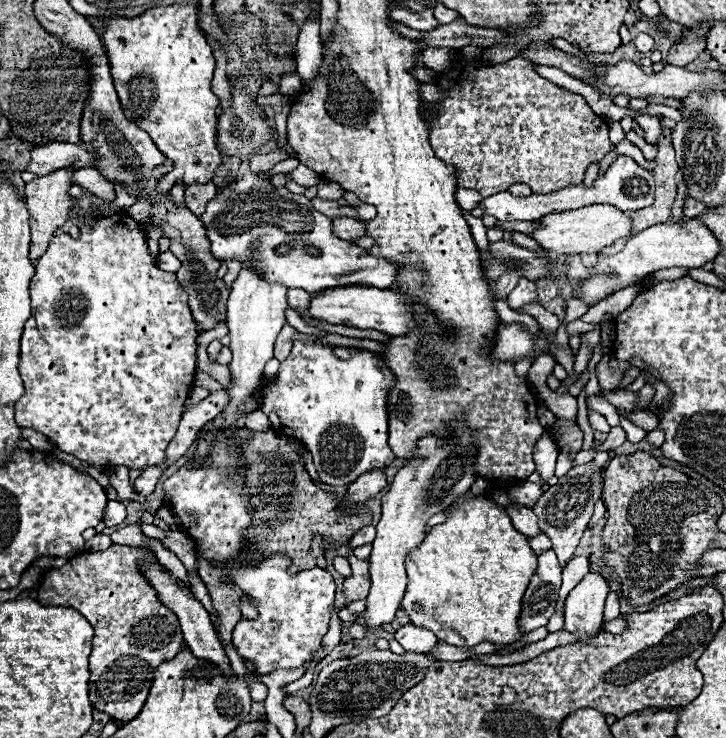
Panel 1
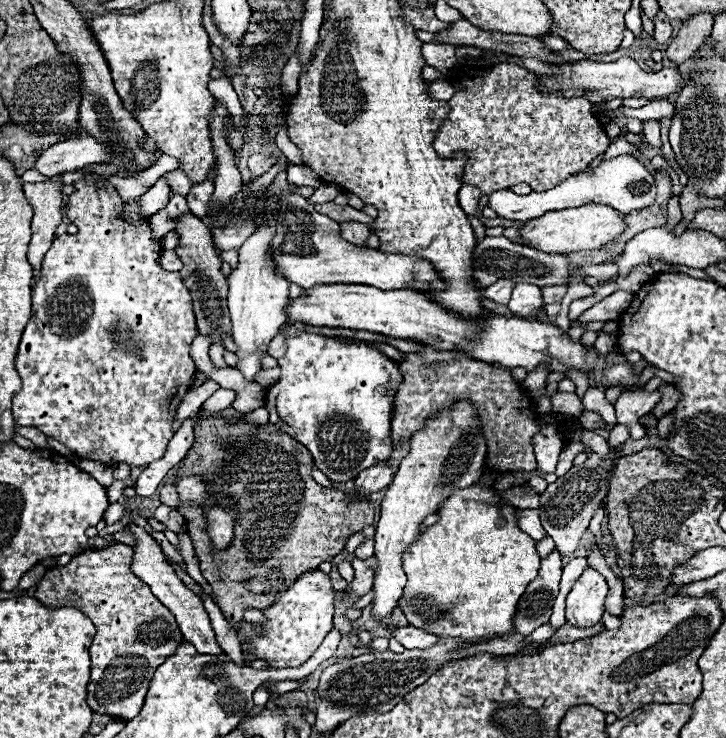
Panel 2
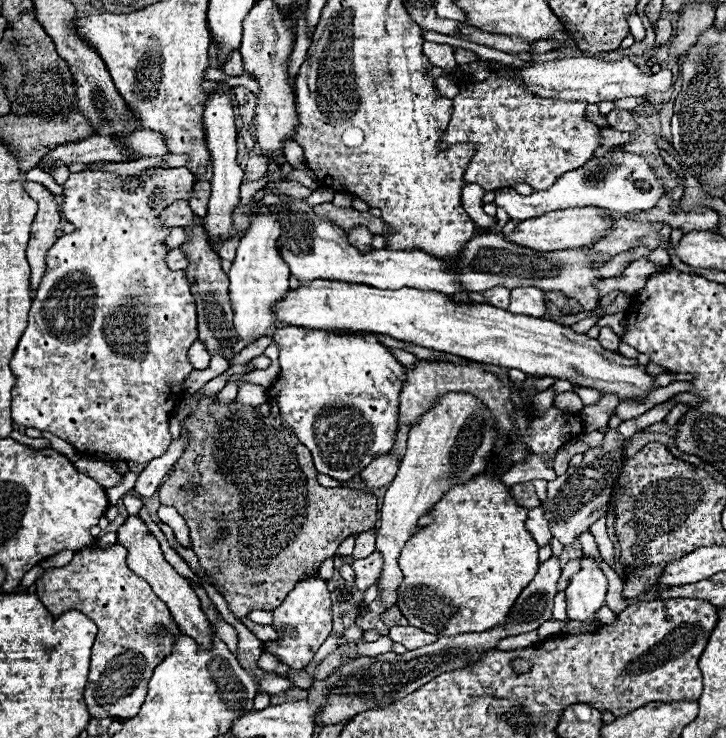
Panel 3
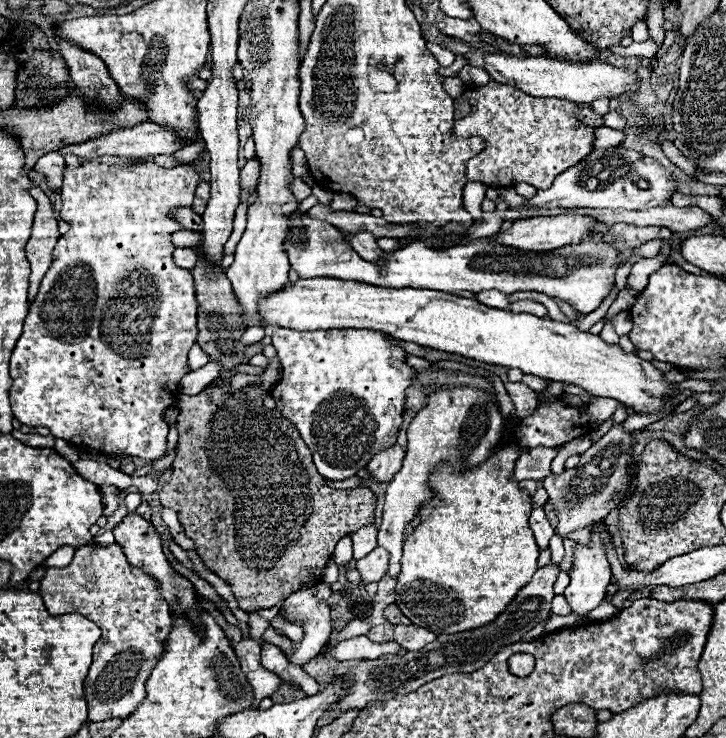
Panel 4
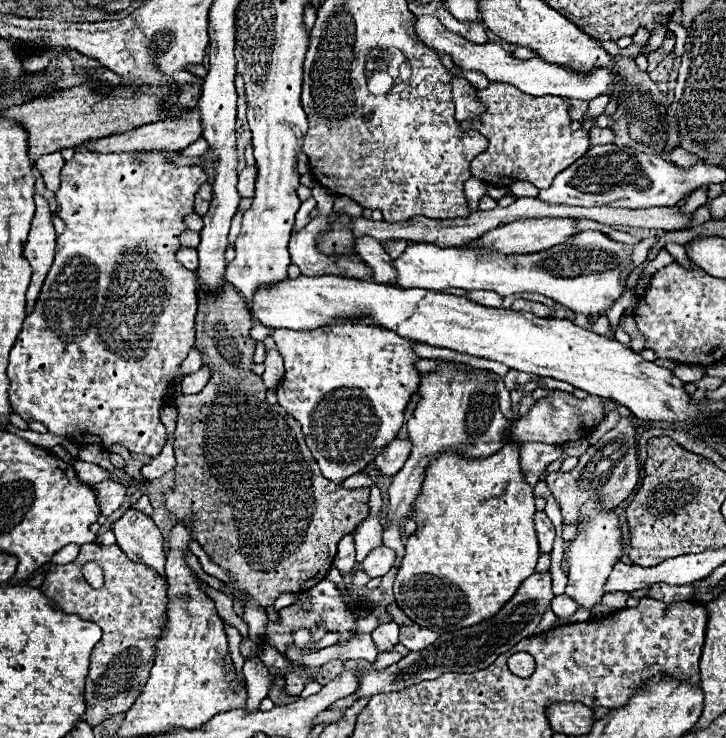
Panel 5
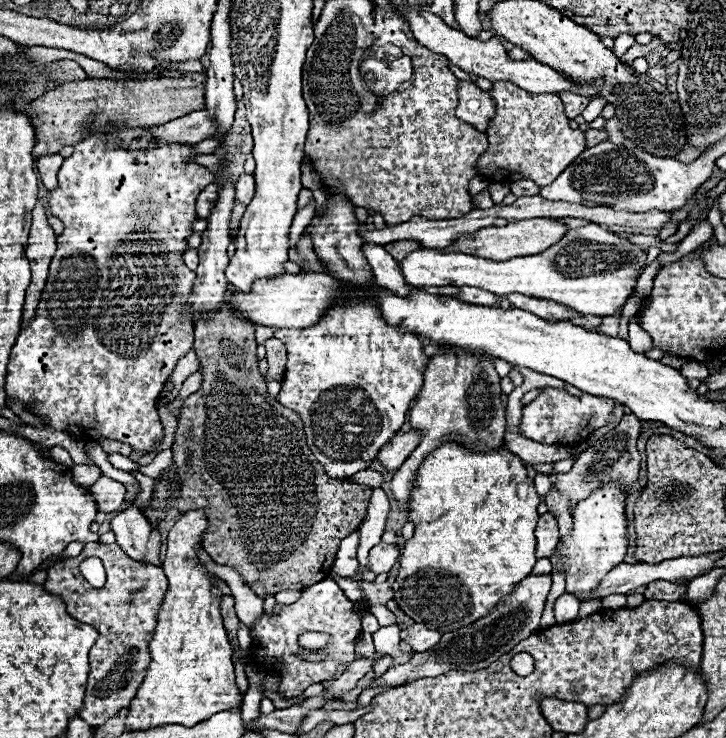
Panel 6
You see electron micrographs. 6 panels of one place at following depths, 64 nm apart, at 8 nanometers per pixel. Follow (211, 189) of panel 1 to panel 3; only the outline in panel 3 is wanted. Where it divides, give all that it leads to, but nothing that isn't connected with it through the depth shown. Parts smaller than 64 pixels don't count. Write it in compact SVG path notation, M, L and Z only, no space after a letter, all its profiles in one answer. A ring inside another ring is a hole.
M196 182L196 186L194 186L194 196L192 196L192 200L190 200L190 206L192 206L192 210L194 210L196 216L204 218L208 198L210 198L210 182Z

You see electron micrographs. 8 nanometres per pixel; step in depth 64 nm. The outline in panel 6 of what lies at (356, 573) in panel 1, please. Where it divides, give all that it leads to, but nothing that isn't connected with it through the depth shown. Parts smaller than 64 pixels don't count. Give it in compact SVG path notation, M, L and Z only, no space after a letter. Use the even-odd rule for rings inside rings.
M380 542L370 550L370 560L368 560L368 568L374 574L382 574L382 572L390 572L390 568L394 566L394 562L400 556L400 548L394 544L386 544Z

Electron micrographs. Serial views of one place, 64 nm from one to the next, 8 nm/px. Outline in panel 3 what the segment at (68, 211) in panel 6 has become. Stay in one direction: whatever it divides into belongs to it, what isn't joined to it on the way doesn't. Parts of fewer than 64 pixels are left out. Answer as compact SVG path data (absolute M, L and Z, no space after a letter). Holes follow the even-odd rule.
M180 166L180 168L146 168L146 170L142 170L142 174L148 174L146 180L140 182L132 190L126 190L124 182L130 180L130 178L138 178L138 174L136 176L118 176L118 174L102 172L102 170L70 172L70 176L64 184L62 214L68 222L72 222L76 226L76 230L72 234L62 234L56 240L56 244L48 250L48 258L46 258L48 266L46 266L42 282L36 290L36 296L32 300L28 326L26 326L26 330L24 330L20 342L18 342L18 348L12 356L10 368L12 368L12 374L16 376L16 386L12 388L12 420L16 424L38 428L38 430L48 430L54 436L72 444L80 454L90 456L90 458L134 460L138 464L148 464L150 460L162 456L172 442L170 432L168 432L168 416L178 406L180 398L184 396L184 380L194 370L186 352L192 346L192 342L198 338L196 302L194 302L194 296L190 292L188 278L186 278L184 270L170 270L166 266L166 256L170 252L170 248L166 246L166 238L168 238L172 228L162 226L158 216L166 206L174 204L176 200L186 200L186 202L190 200L194 184L196 184L196 176L186 166ZM154 192L158 192L160 198L152 204ZM74 272L82 272L82 274L74 274Z

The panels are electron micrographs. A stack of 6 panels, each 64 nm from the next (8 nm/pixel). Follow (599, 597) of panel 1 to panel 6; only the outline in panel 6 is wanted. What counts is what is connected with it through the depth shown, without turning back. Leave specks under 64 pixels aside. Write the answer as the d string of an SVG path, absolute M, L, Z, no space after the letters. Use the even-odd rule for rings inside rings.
M618 482L602 484L602 488L596 488L588 498L580 500L574 506L572 520L574 528L568 536L560 538L558 552L560 552L560 564L566 576L566 592L570 594L588 594L590 588L598 586L602 582L602 576L606 576L612 568L624 562L626 550L628 550L628 518L626 518L626 492Z

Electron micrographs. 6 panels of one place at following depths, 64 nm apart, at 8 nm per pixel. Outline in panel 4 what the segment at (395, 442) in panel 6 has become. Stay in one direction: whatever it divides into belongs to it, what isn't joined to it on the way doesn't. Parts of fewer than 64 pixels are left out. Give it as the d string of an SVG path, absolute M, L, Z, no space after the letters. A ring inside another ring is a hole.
M392 444L388 450L376 454L368 462L368 472L376 478L376 482L390 482L394 474L402 468L404 456L406 456L406 448Z

